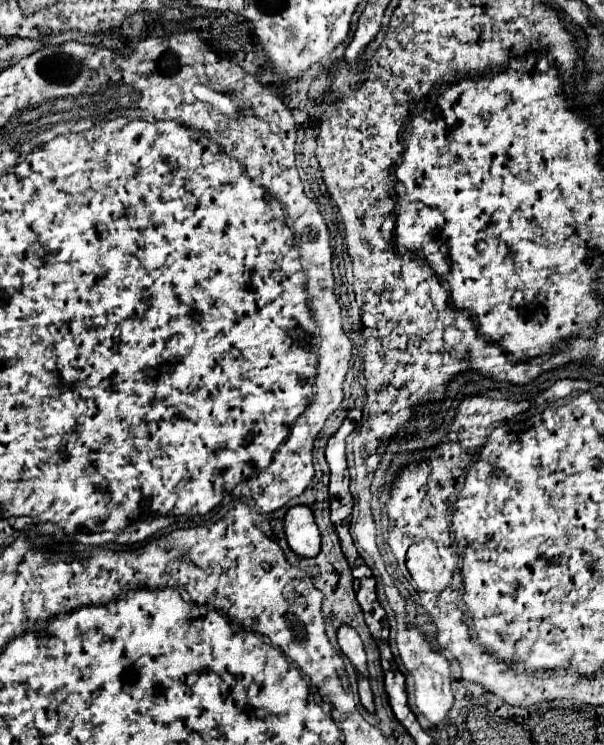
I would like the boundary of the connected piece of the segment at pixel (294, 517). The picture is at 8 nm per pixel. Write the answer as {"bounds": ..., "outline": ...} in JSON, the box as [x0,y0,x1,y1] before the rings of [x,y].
{"bounds":[284,506,320,558],"outline":[[[294,506],[286,512],[284,532],[288,546],[302,558],[314,558],[320,552],[320,532],[308,506]]]}

